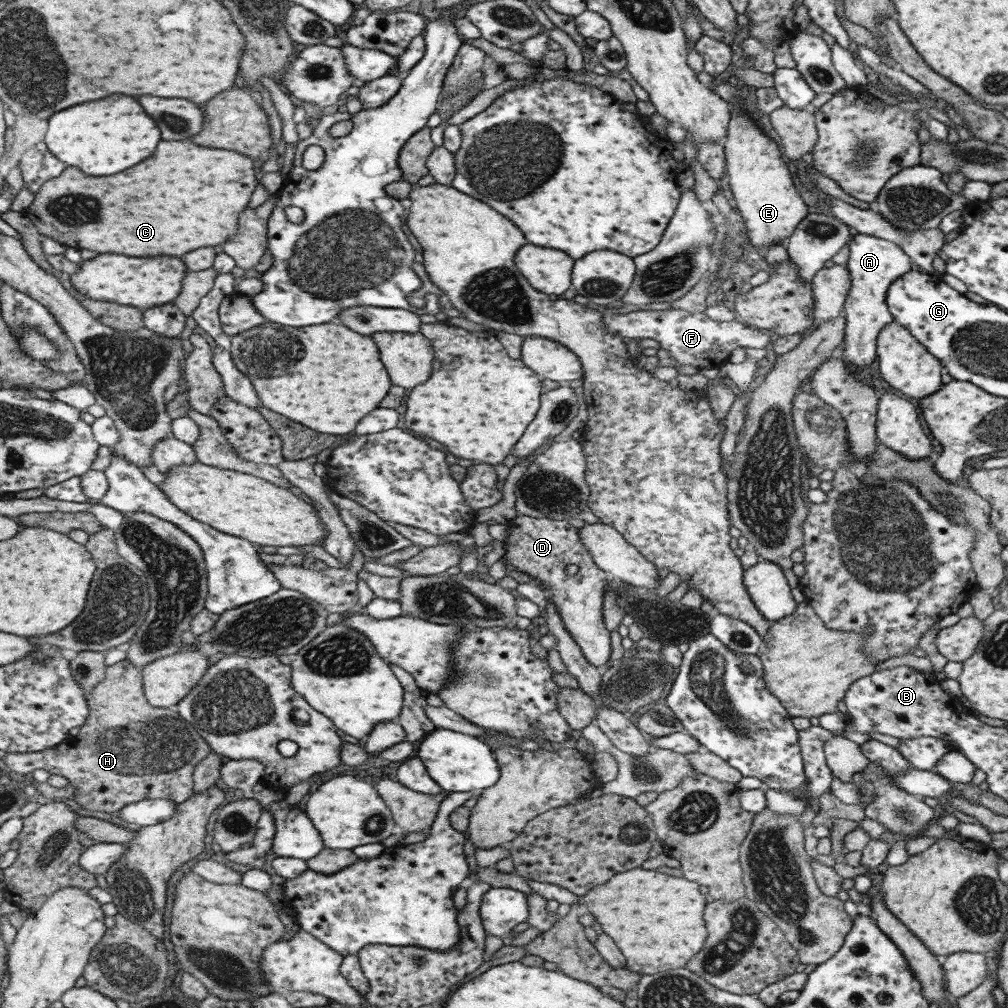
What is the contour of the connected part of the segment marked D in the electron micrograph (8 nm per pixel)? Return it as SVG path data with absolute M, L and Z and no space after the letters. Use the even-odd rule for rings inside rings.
M515 515L505 524L507 535L504 542L504 561L511 564L518 571L525 572L545 586L547 598L556 608L563 628L569 633L573 642L580 648L583 658L589 664L596 666L599 670L605 670L604 664L609 661L609 631L604 627L602 621L601 607L604 597L605 572L599 570L584 546L577 537L577 528L573 528L568 521L553 520L550 518L531 518L523 515ZM575 564L577 572L572 576L565 574L565 566Z

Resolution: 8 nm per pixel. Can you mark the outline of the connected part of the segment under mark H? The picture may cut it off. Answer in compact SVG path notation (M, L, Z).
M123 659L114 664L107 666L104 672L103 680L100 680L91 690L85 694L88 705L87 720L77 730L75 736L69 736L66 741L62 741L60 745L57 745L53 749L43 750L42 752L35 753L8 753L5 758L7 767L14 773L30 776L35 770L44 770L49 775L60 775L65 778L71 786L75 786L75 796L73 800L82 809L93 812L114 813L127 804L135 804L135 802L141 802L141 800L153 800L153 799L165 799L171 800L173 803L183 803L187 801L187 798L191 798L193 794L193 781L192 774L197 766L197 762L201 762L207 753L210 752L207 744L197 735L197 732L193 729L185 719L181 718L172 708L157 708L151 706L144 697L143 689L141 686L141 673L137 668L130 664L127 659Z

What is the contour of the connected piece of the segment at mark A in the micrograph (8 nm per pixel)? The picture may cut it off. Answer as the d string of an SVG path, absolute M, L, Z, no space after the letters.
M853 233L848 240L849 258L845 268L849 273L849 292L842 308L844 314L844 340L841 358L855 366L855 372L869 366L876 356L876 338L885 326L893 322L885 303L889 284L913 269L912 262L896 244L866 234Z

